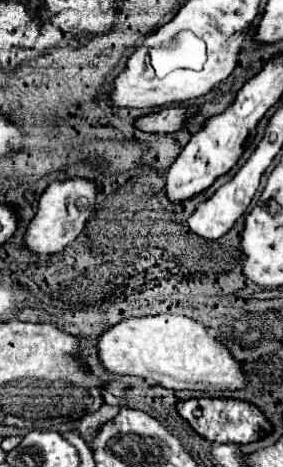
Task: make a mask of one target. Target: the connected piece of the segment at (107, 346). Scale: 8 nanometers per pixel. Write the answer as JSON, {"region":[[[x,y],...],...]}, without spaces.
{"region":[[[178,314],[128,318],[100,336],[98,350],[108,372],[142,376],[172,390],[218,392],[242,390],[248,384],[248,376],[228,348],[212,338],[202,322]]]}

